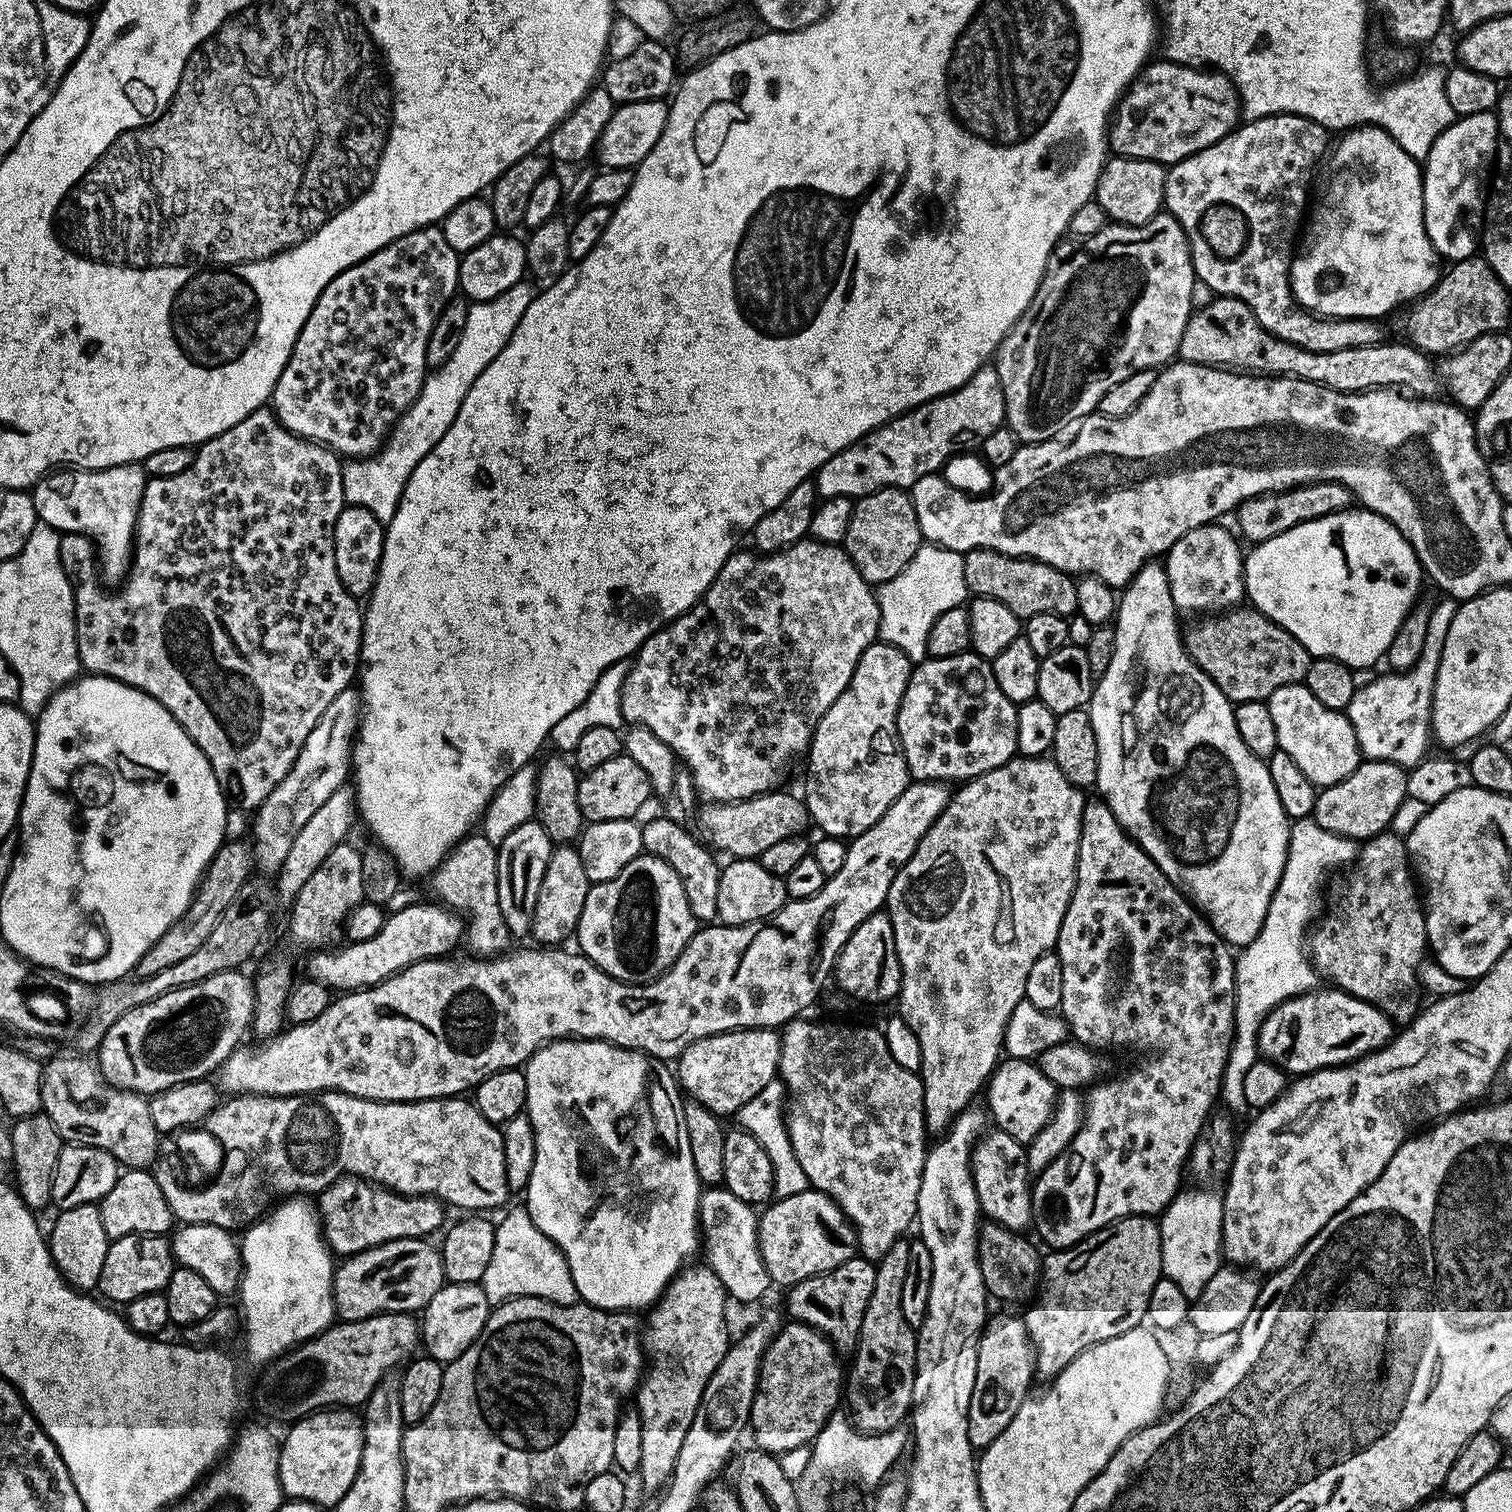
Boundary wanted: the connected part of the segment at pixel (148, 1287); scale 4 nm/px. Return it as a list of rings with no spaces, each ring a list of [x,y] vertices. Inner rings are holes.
[[[130,1234],[126,1238],[118,1238],[111,1241],[106,1250],[106,1262],[102,1262],[102,1274],[98,1285],[99,1295],[113,1305],[127,1306],[131,1300],[142,1294],[164,1292],[168,1287],[168,1279],[172,1277],[173,1267],[172,1246],[167,1235]]]

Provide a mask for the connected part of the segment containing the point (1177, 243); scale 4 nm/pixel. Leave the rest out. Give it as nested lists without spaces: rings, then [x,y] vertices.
[[[1167,210],[1160,211],[1157,216],[1150,218],[1150,222],[1146,222],[1142,226],[1112,222],[1107,228],[1098,230],[1098,234],[1061,239],[1056,249],[1050,254],[1044,277],[1030,302],[1030,306],[1026,306],[1026,310],[1020,315],[1018,322],[1010,329],[1006,339],[1000,343],[1000,347],[996,349],[994,357],[994,366],[998,370],[998,378],[1002,382],[1006,427],[1016,435],[1017,441],[1025,444],[1037,444],[1043,440],[1059,437],[1063,433],[1060,432],[1063,428],[1069,427],[1068,429],[1071,429],[1085,416],[1093,415],[1097,411],[1103,395],[1112,387],[1118,386],[1120,382],[1130,378],[1135,372],[1148,369],[1156,370],[1167,365],[1179,353],[1182,330],[1186,330],[1186,322],[1193,314],[1194,309],[1191,306],[1190,294],[1193,292],[1196,280],[1188,236],[1182,230],[1179,222]]]

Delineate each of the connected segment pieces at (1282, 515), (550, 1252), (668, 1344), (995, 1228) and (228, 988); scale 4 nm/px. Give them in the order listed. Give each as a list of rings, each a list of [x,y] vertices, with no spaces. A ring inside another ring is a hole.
[[[1318,482],[1302,484],[1298,488],[1285,488],[1283,492],[1267,492],[1261,496],[1251,496],[1248,500],[1243,500],[1240,507],[1235,509],[1234,517],[1236,516],[1236,524],[1240,527],[1239,535],[1245,541],[1252,540],[1253,545],[1258,545],[1302,522],[1310,522],[1314,518],[1322,518],[1332,512],[1351,509],[1353,504],[1352,491],[1345,484]]]
[[[520,1205],[511,1208],[503,1213],[505,1216],[501,1221],[497,1221],[494,1251],[480,1283],[488,1304],[496,1307],[514,1297],[524,1296],[542,1297],[543,1300],[558,1305],[577,1303],[577,1287],[574,1286],[569,1264],[561,1254],[560,1248],[538,1230],[527,1207]]]
[[[700,1262],[697,1268],[685,1267],[677,1272],[676,1277],[668,1283],[667,1290],[652,1305],[647,1313],[648,1324],[642,1328],[642,1343],[649,1357],[656,1359],[656,1368],[649,1367],[645,1371],[640,1387],[634,1393],[635,1411],[640,1413],[642,1422],[642,1462],[638,1479],[648,1492],[659,1493],[672,1479],[672,1471],[678,1462],[678,1450],[682,1450],[682,1441],[686,1439],[686,1430],[690,1430],[690,1422],[694,1422],[694,1414],[702,1402],[702,1394],[706,1390],[706,1382],[718,1370],[718,1362],[722,1362],[728,1353],[730,1335],[728,1336],[728,1320],[724,1317],[724,1300],[726,1293],[722,1282],[718,1282],[718,1274],[709,1268],[707,1263]]]
[[[984,1222],[978,1234],[978,1266],[982,1270],[982,1282],[993,1301],[1005,1300],[1008,1304],[1024,1306],[1037,1295],[1042,1267],[1039,1252],[1023,1235],[1011,1232],[1001,1224]]]
[[[233,970],[231,972],[219,972],[210,978],[206,978],[197,984],[191,984],[185,988],[178,990],[170,990],[166,994],[162,994],[162,998],[154,998],[154,1002],[146,1002],[142,1006],[130,1009],[126,1014],[122,1014],[106,1032],[106,1036],[102,1038],[102,1042],[98,1049],[98,1067],[101,1077],[111,1087],[118,1088],[122,1092],[138,1092],[145,1098],[157,1096],[160,1092],[170,1090],[179,1084],[186,1082],[194,1082],[195,1080],[202,1080],[211,1077],[221,1066],[222,1062],[226,1062],[226,1058],[230,1058],[230,1054],[235,1052],[237,1048],[241,1047],[244,1036],[244,1031],[249,1031],[252,1022],[252,1010],[254,1008],[254,998],[256,997],[256,989],[251,979],[247,980],[243,976],[243,971]]]

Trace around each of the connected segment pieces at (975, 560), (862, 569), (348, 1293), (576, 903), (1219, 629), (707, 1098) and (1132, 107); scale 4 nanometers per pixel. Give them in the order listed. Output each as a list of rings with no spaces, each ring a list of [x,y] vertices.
[[[975,548],[964,553],[964,569],[966,586],[973,597],[994,598],[1014,610],[1021,621],[1029,620],[1034,614],[1058,614],[1065,618],[1077,615],[1076,580],[1054,566],[1022,556],[1003,556],[989,548]]]
[[[879,488],[853,503],[850,530],[846,530],[842,547],[865,582],[879,586],[906,570],[906,562],[914,558],[921,543],[918,514],[911,495],[903,488]]]
[[[427,1239],[395,1240],[382,1246],[367,1248],[354,1255],[341,1259],[332,1273],[332,1300],[341,1321],[364,1320],[367,1316],[381,1316],[383,1312],[419,1313],[438,1294],[446,1281],[444,1267],[440,1261],[439,1251],[428,1245]]]
[[[572,846],[553,847],[546,862],[546,874],[542,874],[542,886],[538,886],[538,902],[534,902],[531,939],[536,939],[533,941],[540,946],[560,946],[563,940],[571,941],[576,934],[578,918],[582,918],[589,887],[579,851]]]
[[[1251,606],[1229,608],[1223,614],[1212,614],[1201,624],[1183,633],[1188,657],[1226,694],[1233,705],[1242,702],[1267,702],[1274,690],[1299,684],[1313,657],[1282,626],[1266,618]]]
[[[740,1028],[737,1032],[723,1032],[702,1038],[678,1057],[678,1083],[691,1099],[702,1102],[702,1106],[721,1118],[727,1118],[731,1112],[732,1115],[739,1113],[740,1107],[750,1102],[750,1098],[754,1098],[754,1094],[758,1094],[766,1082],[777,1079],[780,1070],[780,1037],[779,1031],[770,1028]]]
[[[1157,60],[1157,64],[1145,64],[1120,97],[1110,120],[1108,142],[1115,155],[1171,166],[1236,131],[1242,109],[1236,85],[1224,73]]]

